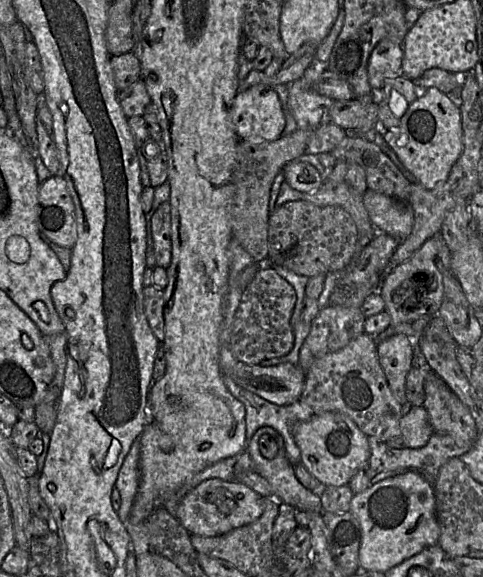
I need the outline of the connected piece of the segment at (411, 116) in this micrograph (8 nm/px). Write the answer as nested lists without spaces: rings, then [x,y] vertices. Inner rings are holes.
[[[429,88],[419,93],[419,97],[409,106],[397,127],[389,128],[384,135],[385,141],[395,151],[402,164],[414,175],[417,181],[431,190],[440,187],[448,178],[450,171],[463,151],[463,130],[461,113],[453,101],[437,88]],[[405,135],[407,143],[398,146],[397,140]]]

